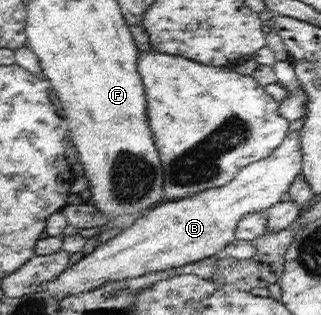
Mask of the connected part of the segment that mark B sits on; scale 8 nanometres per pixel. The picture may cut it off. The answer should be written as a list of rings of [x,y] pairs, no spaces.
[[[301,130],[288,132],[270,156],[245,166],[228,184],[175,201],[164,199],[120,234],[99,244],[75,264],[68,265],[66,270],[54,280],[45,282],[36,292],[56,298],[78,295],[111,280],[136,278],[222,254],[222,250],[235,238],[242,215],[268,212],[301,173],[303,154],[300,133]]]

